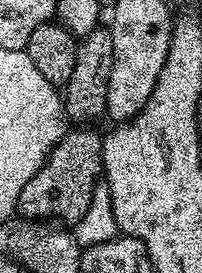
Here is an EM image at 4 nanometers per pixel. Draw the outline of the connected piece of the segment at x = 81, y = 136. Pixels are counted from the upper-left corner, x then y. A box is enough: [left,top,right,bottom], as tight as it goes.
[17,128,103,224]

